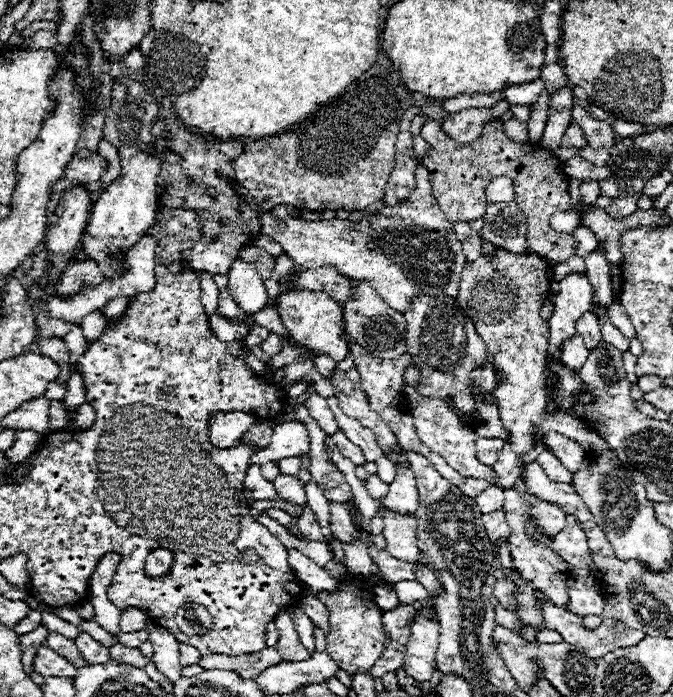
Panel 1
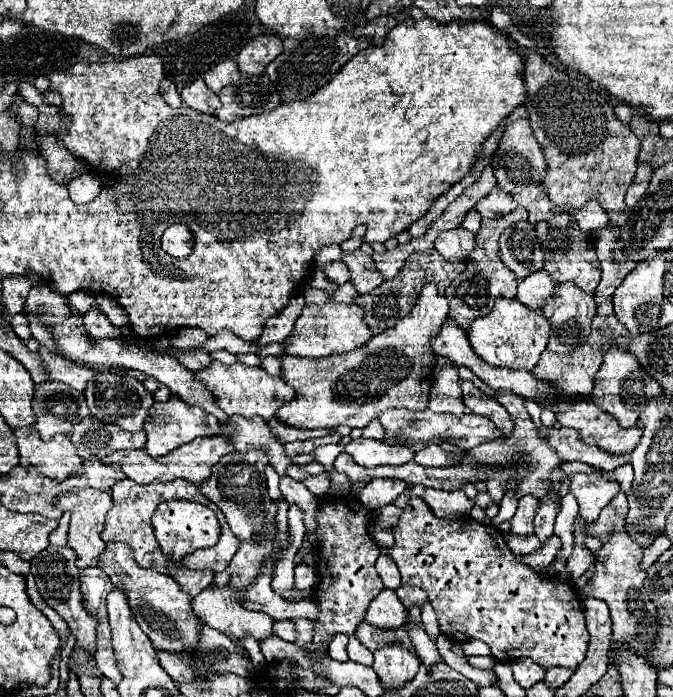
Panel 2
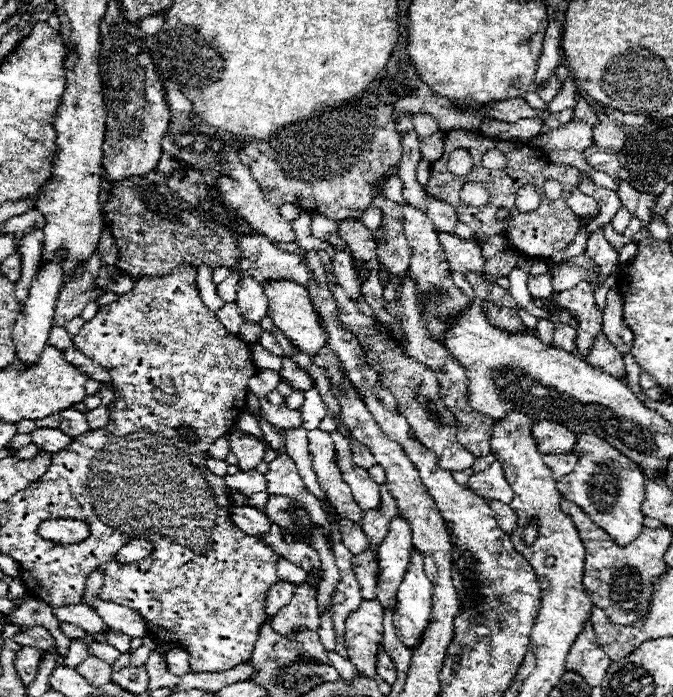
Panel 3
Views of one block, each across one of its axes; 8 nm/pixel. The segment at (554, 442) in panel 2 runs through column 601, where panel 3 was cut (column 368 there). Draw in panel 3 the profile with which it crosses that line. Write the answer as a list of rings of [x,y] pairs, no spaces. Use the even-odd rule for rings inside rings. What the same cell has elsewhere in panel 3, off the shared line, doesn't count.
[[[353,436],[349,437],[349,444],[350,444],[350,450],[354,452],[354,462],[356,464],[360,464],[362,468],[370,468],[370,466],[374,466],[376,462],[374,462],[374,456],[370,454],[370,450],[364,446],[364,444],[360,444],[359,441],[356,442],[356,446],[352,446],[352,442],[350,442],[350,439],[354,443],[354,441],[357,441]]]

